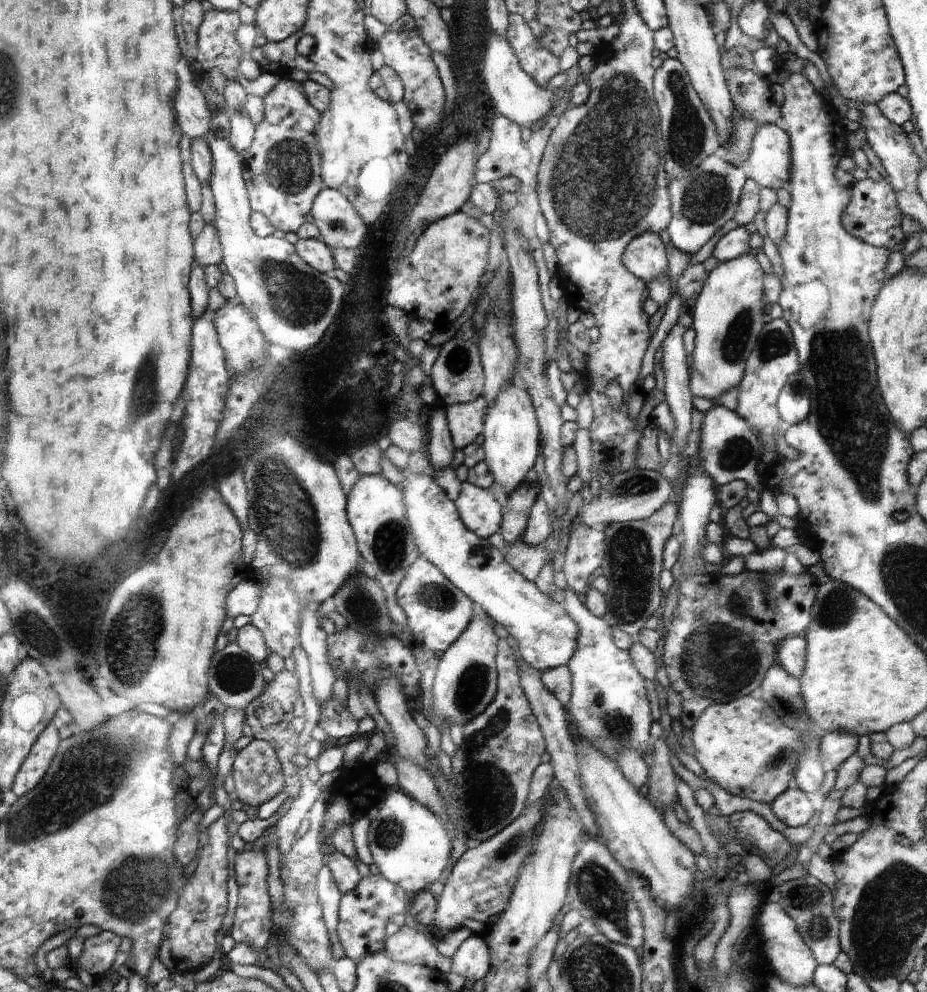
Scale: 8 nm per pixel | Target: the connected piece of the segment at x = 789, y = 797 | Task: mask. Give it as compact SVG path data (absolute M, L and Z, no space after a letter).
M788 789L778 799L774 799L771 808L776 818L786 826L804 826L812 818L812 804L801 790Z

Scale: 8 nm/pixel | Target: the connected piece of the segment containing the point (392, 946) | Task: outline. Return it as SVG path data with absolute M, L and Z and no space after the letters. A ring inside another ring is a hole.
M402 926L385 943L386 956L392 956L397 962L408 964L426 964L428 968L449 973L451 958L442 956L432 935L426 935L415 926Z

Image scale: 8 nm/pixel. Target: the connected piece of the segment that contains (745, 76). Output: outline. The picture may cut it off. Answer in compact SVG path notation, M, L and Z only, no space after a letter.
M733 67L726 70L726 80L729 81L733 104L737 106L740 116L752 118L760 125L782 126L781 105L770 99L773 91L767 78L749 69Z

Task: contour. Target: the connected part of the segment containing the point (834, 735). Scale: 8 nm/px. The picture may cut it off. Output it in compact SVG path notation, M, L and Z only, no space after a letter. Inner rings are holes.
M844 730L829 731L823 735L820 739L820 752L816 755L820 756L824 769L837 770L844 760L856 753L858 738Z

